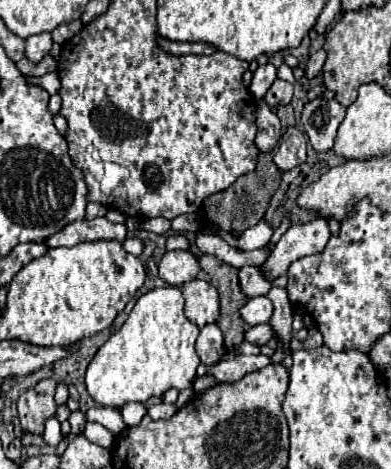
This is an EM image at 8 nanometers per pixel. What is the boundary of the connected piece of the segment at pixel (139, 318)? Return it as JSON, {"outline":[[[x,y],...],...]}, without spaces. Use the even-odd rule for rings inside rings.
{"outline":[[[173,286],[155,288],[137,300],[121,330],[97,350],[87,366],[87,392],[97,404],[121,408],[127,402],[145,402],[151,396],[163,396],[169,388],[179,390],[179,410],[193,400],[195,372],[201,362],[195,350],[199,328],[185,318],[183,304],[181,290]]]}

